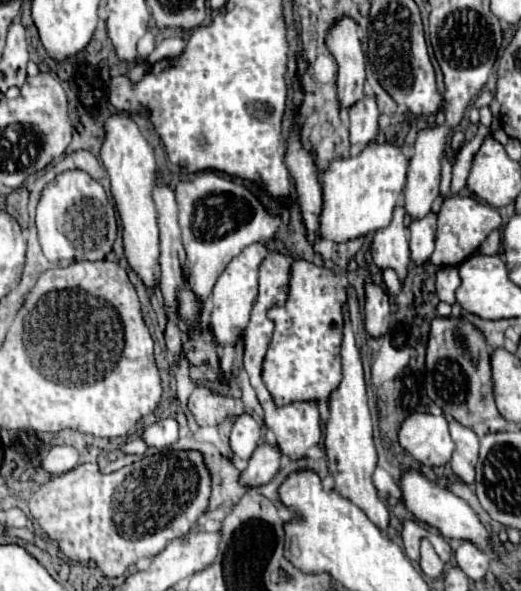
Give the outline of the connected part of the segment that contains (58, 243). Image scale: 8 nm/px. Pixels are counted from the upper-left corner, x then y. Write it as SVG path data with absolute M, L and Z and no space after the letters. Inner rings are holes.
M66 170L58 174L50 184L46 184L36 208L35 224L36 230L27 230L27 226L26 228L20 226L20 234L26 240L26 260L20 281L26 272L30 236L36 236L42 256L50 262L48 270L66 268L74 260L76 262L105 260L106 254L112 252L112 244L118 236L118 220L114 204L106 196L102 184L84 170Z

